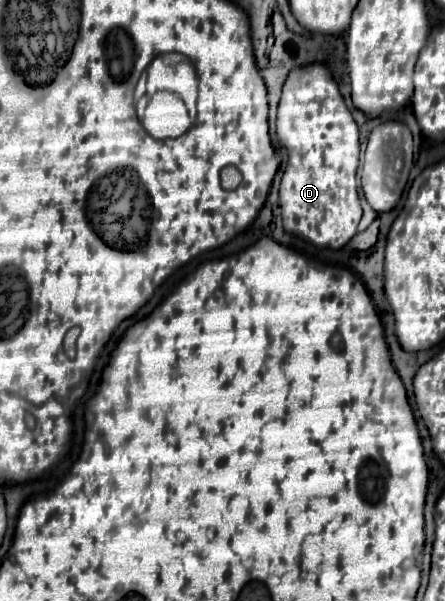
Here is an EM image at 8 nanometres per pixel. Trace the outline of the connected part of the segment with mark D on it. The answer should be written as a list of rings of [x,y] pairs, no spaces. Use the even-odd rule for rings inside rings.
[[[314,62],[290,72],[278,104],[276,136],[288,156],[280,182],[284,230],[304,236],[316,246],[342,248],[356,234],[362,216],[356,182],[360,132],[338,84],[324,64]]]

